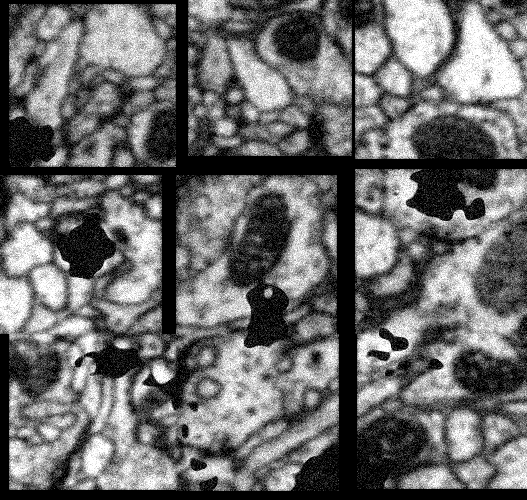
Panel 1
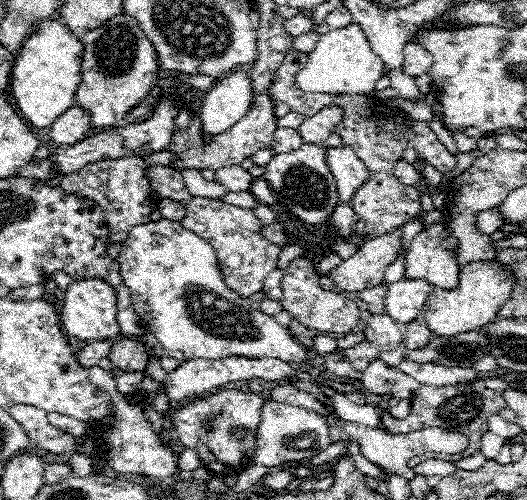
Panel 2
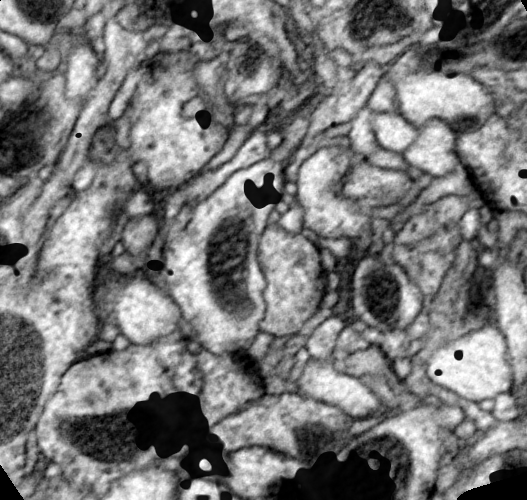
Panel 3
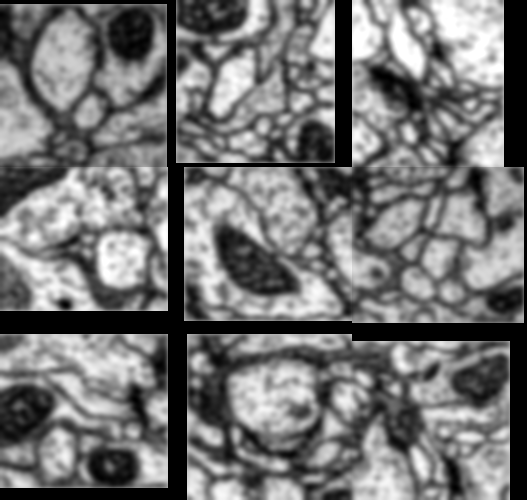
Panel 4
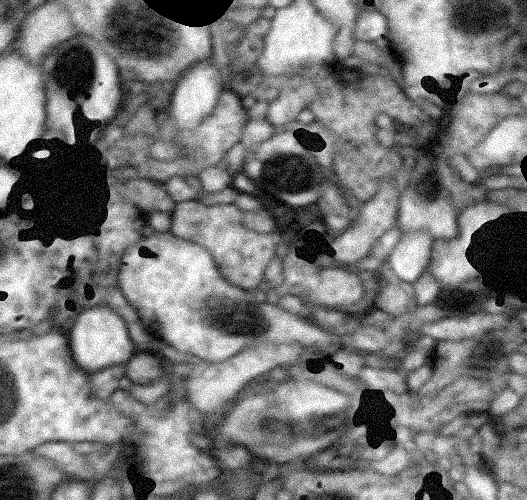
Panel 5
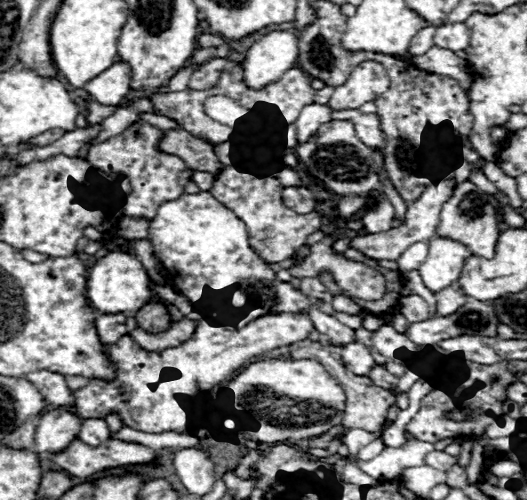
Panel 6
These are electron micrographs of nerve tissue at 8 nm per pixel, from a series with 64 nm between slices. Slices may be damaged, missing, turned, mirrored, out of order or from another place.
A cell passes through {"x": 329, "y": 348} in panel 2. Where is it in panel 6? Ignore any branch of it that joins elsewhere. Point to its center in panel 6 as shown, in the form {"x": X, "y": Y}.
{"x": 340, "y": 304}

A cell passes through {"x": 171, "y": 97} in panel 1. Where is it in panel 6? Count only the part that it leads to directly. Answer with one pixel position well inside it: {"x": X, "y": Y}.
{"x": 309, "y": 121}

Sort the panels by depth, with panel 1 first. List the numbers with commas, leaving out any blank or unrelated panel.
1, 3, 4, 2, 5, 6

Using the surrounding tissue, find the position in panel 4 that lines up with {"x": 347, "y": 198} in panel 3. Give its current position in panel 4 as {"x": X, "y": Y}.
{"x": 362, "y": 234}

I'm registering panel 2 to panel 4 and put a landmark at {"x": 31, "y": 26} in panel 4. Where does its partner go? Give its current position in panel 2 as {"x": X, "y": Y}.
{"x": 13, "y": 42}

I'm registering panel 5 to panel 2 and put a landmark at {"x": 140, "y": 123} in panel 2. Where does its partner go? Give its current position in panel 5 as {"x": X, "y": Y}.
{"x": 112, "y": 141}

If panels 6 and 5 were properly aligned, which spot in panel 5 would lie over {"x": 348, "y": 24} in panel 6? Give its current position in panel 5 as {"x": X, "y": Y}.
{"x": 267, "y": 39}

